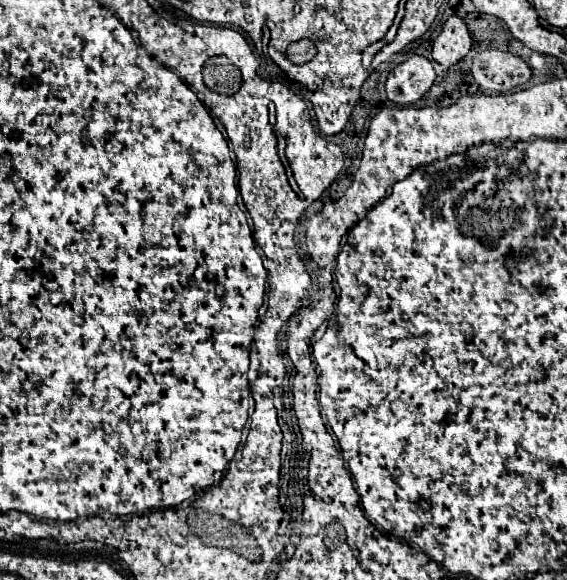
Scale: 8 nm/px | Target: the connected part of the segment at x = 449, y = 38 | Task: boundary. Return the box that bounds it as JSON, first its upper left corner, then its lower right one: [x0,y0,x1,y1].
[433,17,471,67]

